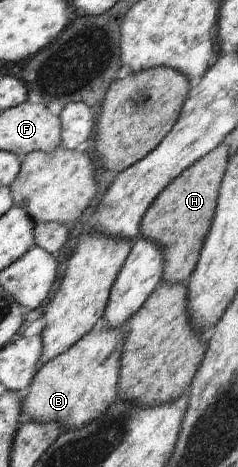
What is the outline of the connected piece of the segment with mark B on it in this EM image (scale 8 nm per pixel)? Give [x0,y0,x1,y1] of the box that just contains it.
[21,325,125,430]

